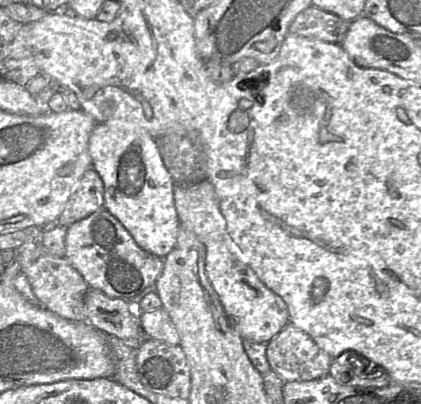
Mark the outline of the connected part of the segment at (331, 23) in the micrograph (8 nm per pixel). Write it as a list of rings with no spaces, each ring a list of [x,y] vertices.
[[[310,5],[295,17],[288,32],[328,43],[341,44],[350,23],[351,21],[343,20],[335,14]]]

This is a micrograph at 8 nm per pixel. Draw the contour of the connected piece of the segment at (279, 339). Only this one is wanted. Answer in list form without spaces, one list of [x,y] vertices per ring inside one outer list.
[[[290,322],[267,344],[267,360],[284,382],[310,381],[329,374],[332,358],[303,330]]]

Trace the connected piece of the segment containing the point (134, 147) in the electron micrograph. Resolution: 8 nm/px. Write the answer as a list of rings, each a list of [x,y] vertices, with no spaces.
[[[96,124],[88,151],[92,168],[104,185],[104,209],[129,231],[137,245],[165,258],[175,247],[180,221],[174,204],[174,181],[167,171],[156,140],[145,131],[119,131]]]

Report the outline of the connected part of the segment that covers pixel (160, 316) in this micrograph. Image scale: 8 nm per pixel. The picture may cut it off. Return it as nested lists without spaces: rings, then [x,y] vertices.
[[[163,307],[153,311],[140,312],[138,317],[142,332],[146,337],[168,345],[179,345],[178,332]]]

